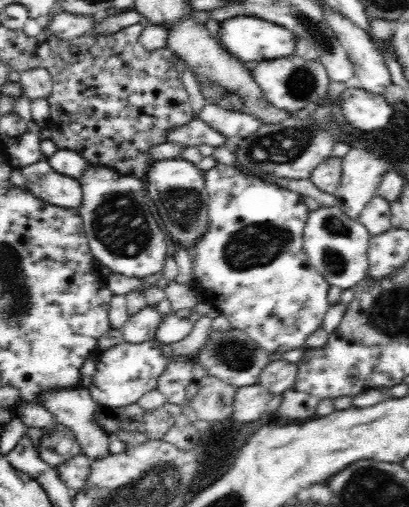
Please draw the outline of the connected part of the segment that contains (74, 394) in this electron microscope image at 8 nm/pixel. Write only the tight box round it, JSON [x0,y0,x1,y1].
[35,385,109,459]

